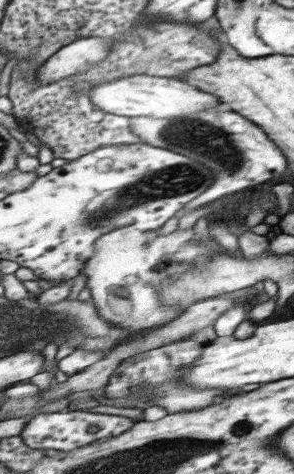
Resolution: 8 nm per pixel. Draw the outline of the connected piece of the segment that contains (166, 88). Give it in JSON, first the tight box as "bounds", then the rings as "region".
{"bounds":[90,76,218,120],"region":[[[152,76],[120,77],[115,78],[114,81],[100,83],[90,91],[90,100],[94,102],[96,108],[106,113],[129,118],[154,117],[165,120],[170,117],[184,118],[186,115],[198,114],[204,109],[218,105],[218,98],[214,94],[198,90],[175,78]]]}

